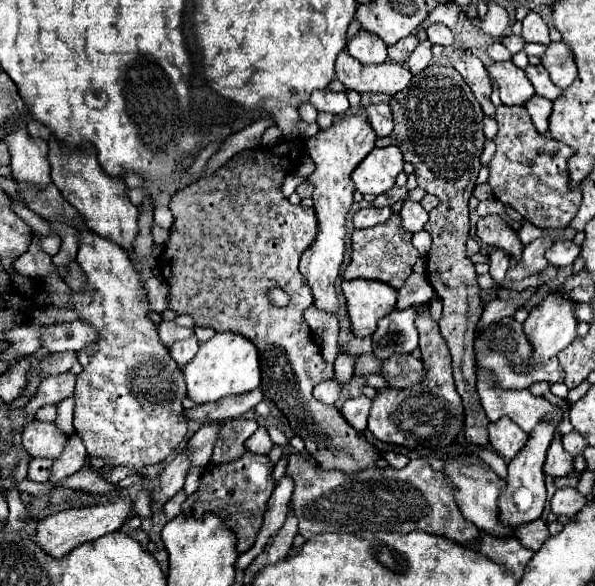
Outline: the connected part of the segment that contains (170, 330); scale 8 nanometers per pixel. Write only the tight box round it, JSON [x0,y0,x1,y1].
[162,321,192,349]

